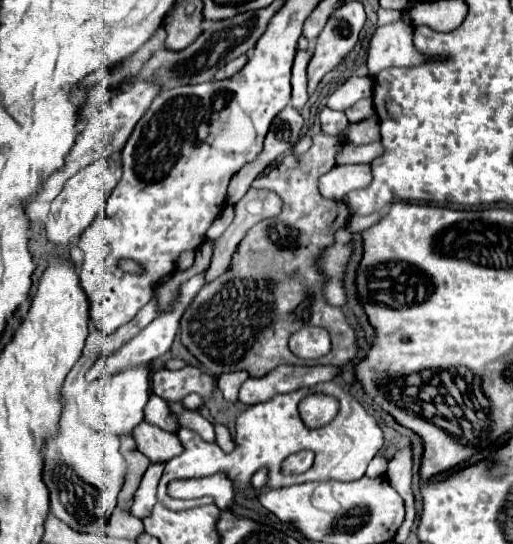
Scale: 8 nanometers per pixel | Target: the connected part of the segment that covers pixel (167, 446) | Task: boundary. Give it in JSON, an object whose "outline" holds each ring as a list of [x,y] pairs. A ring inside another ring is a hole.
{"outline":[[[142,421],[138,427],[134,427],[134,439],[138,451],[142,451],[150,461],[168,461],[182,453],[182,445],[176,435],[162,431],[148,421]]]}

